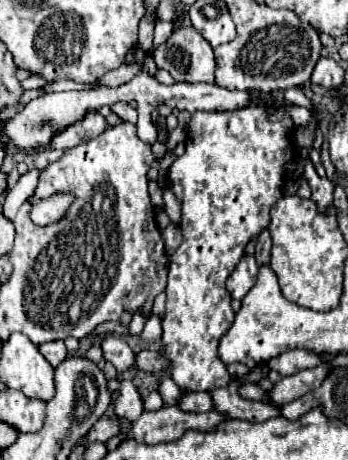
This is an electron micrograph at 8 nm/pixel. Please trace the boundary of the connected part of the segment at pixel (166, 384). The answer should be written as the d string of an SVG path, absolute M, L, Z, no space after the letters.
M162 377L162 379L158 381L158 393L162 395L162 399L164 399L164 403L166 403L166 405L178 403L178 401L180 401L180 397L182 397L182 393L180 393L178 385L176 385L170 377Z

